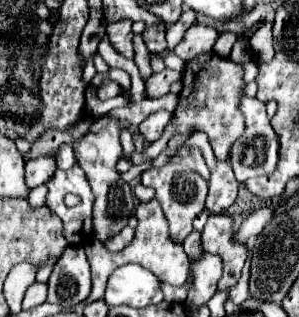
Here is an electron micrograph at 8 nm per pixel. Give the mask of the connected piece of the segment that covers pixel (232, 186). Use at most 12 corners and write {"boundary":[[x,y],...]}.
{"boundary":[[206,133],[188,139],[202,149],[210,170],[206,211],[224,213],[236,201],[238,181],[216,159]]}

